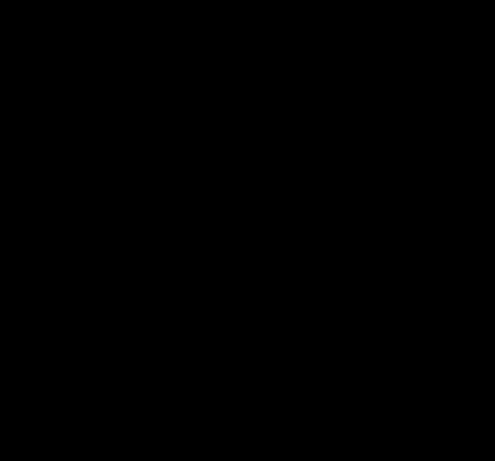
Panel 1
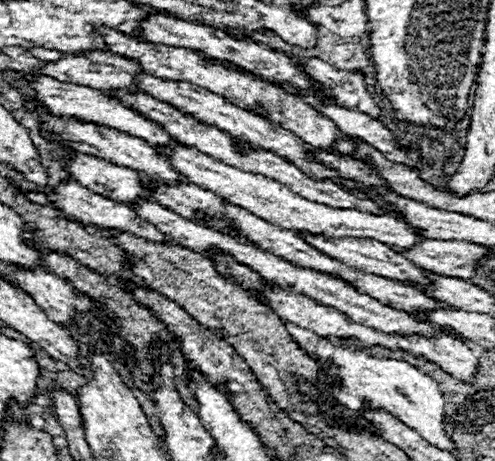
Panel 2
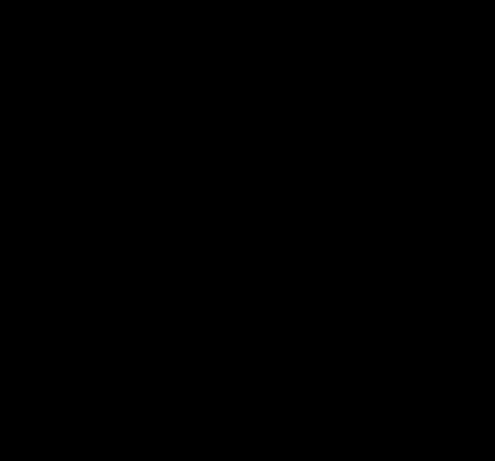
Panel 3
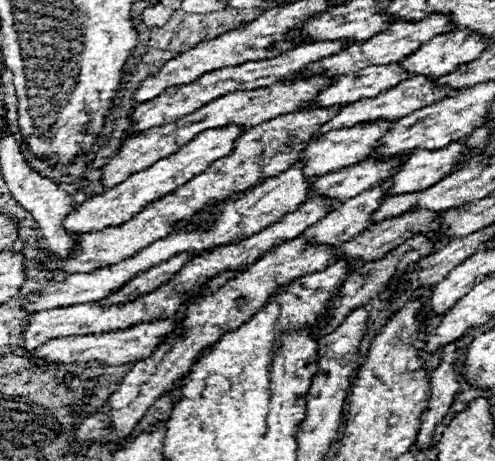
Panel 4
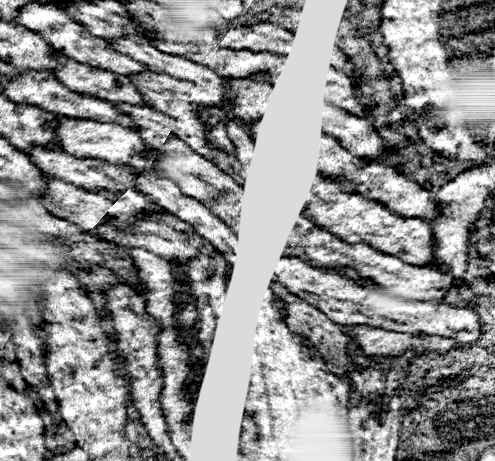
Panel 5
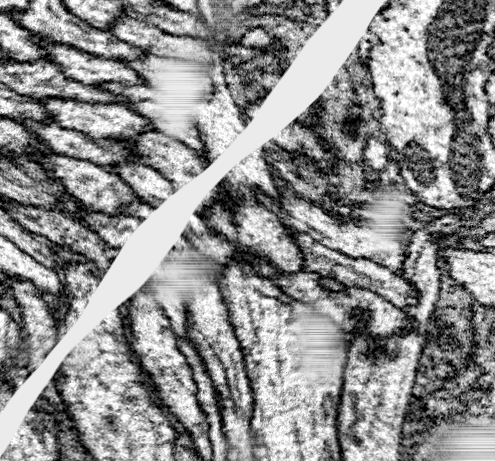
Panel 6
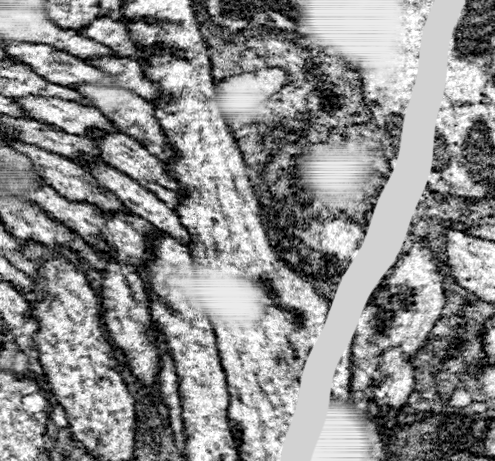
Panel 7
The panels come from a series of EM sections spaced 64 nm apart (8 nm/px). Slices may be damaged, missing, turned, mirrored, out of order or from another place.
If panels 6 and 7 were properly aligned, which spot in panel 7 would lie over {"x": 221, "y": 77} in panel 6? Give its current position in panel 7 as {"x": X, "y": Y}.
{"x": 213, "y": 83}

